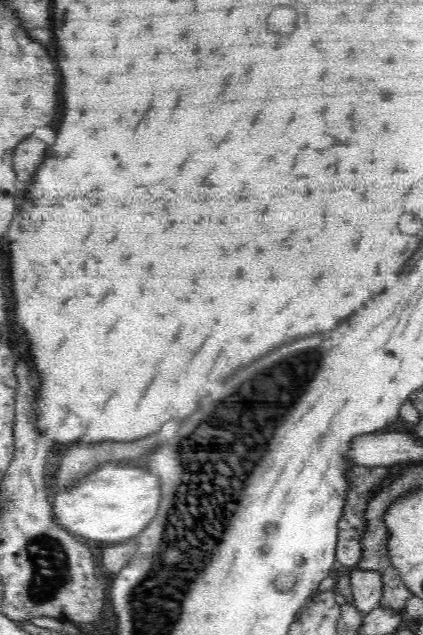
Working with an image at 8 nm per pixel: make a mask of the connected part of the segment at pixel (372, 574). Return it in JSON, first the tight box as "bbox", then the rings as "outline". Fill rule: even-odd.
{"bbox":[350,569,383,614],"outline":[[[353,569],[350,573],[350,591],[353,594],[353,606],[361,614],[369,614],[379,607],[382,599],[383,582],[380,573],[371,570]]]}

